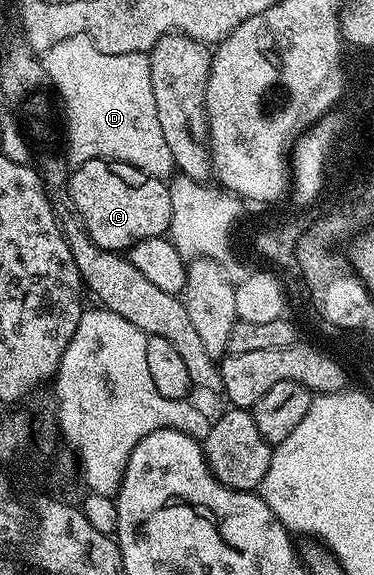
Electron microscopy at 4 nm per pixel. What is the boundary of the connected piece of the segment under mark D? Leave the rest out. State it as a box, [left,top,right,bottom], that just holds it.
[42,36,174,176]

